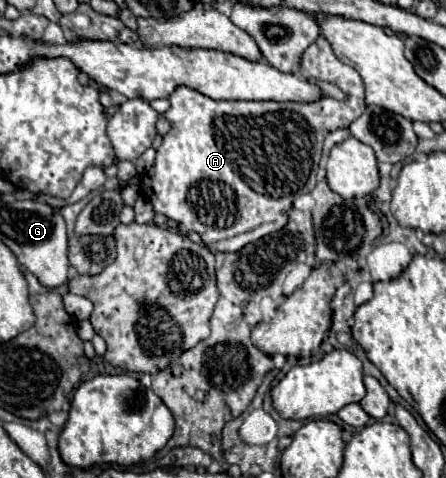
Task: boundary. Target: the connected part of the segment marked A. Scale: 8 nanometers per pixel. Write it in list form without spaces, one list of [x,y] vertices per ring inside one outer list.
[[[320,35],[300,59],[300,75],[304,79],[330,81],[340,87],[346,97],[342,101],[324,95],[318,101],[294,103],[294,101],[214,101],[194,89],[178,87],[168,99],[170,109],[164,117],[170,121],[170,131],[164,135],[162,145],[156,151],[154,167],[142,175],[140,193],[152,203],[154,213],[162,213],[178,223],[178,231],[188,235],[196,231],[212,253],[240,251],[246,243],[258,241],[282,229],[288,221],[292,201],[300,193],[310,193],[316,185],[316,171],[322,155],[324,137],[338,129],[348,127],[366,109],[364,81],[360,75],[336,59],[332,45]]]

